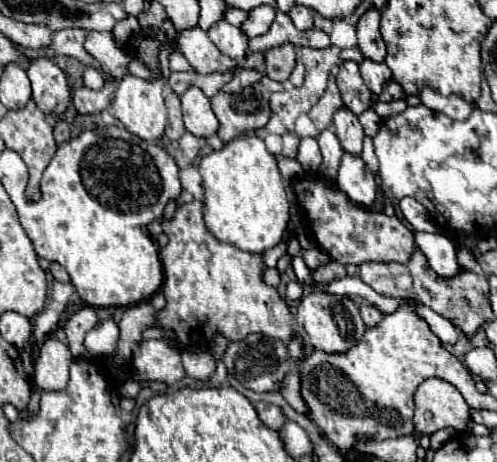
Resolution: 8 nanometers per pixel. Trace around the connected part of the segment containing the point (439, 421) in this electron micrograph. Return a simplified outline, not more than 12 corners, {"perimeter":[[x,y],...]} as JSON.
{"perimeter":[[449,382],[415,392],[415,434],[467,430],[469,406]]}

